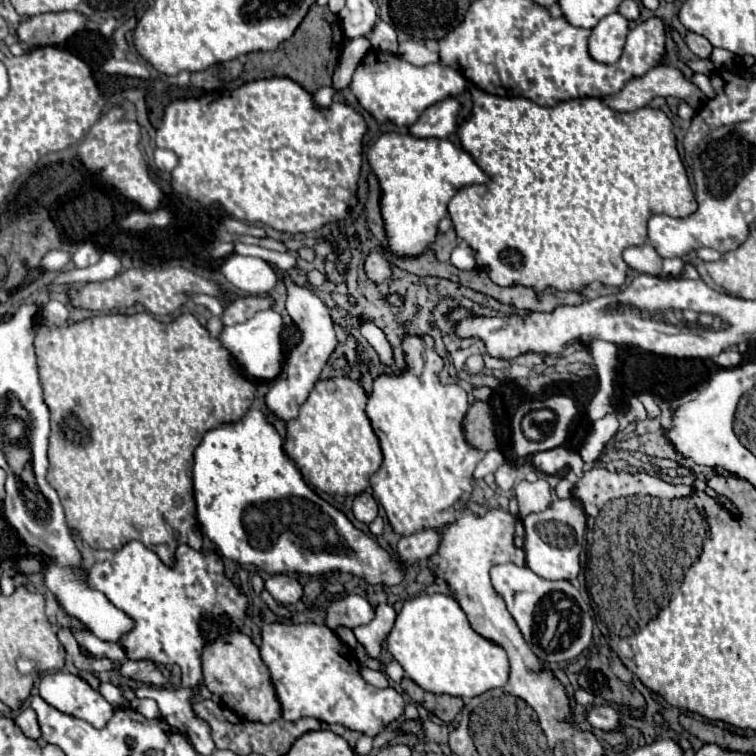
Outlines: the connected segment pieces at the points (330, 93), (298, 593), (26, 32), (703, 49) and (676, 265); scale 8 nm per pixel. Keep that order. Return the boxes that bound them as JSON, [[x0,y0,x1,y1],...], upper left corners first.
[[312,86,334,110],[264,574,302,604],[18,12,86,46],[686,32,712,58],[658,258,684,276]]

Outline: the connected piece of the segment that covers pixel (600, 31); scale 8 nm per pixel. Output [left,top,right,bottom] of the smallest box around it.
[588,12,628,64]

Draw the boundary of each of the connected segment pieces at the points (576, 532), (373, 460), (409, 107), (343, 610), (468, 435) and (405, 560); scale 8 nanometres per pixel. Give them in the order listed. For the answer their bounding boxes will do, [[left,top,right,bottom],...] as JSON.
[[524,498,586,580],[284,378,382,494],[350,50,468,128],[326,594,374,628],[462,400,496,450],[398,528,442,566]]

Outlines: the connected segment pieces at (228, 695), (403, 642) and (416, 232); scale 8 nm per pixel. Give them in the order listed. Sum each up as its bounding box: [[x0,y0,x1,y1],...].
[[202,622,282,724],[388,594,510,698],[364,132,488,284]]

